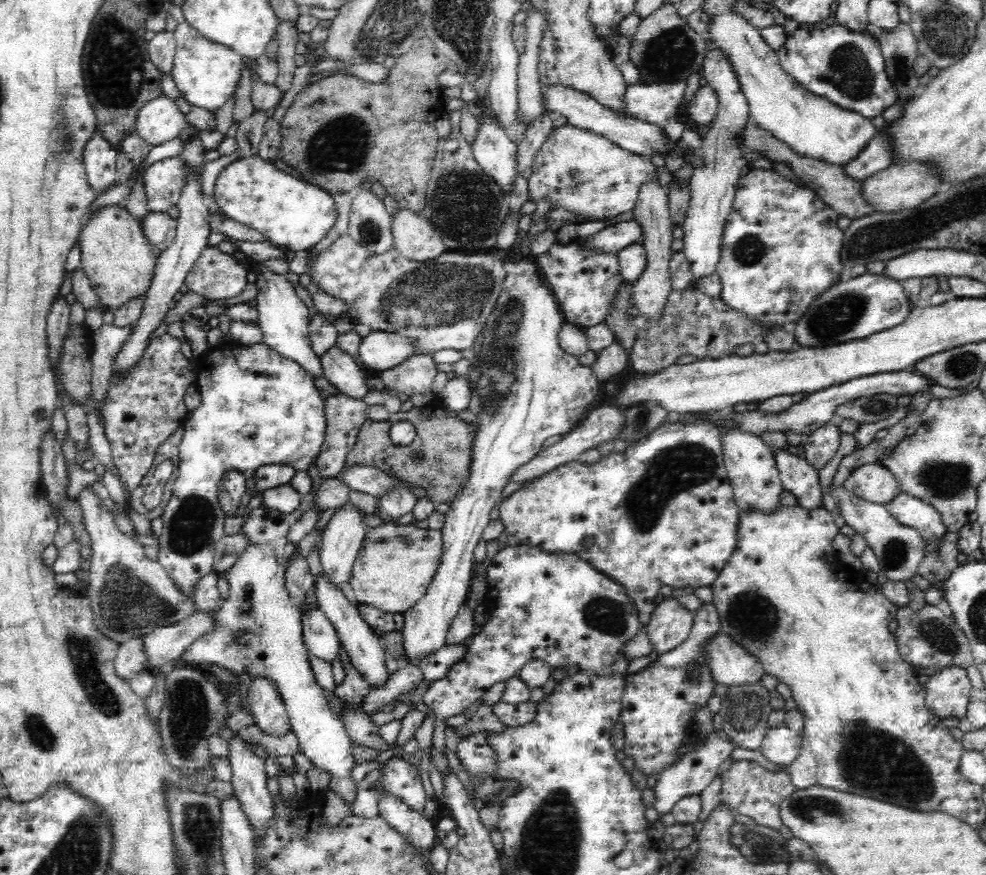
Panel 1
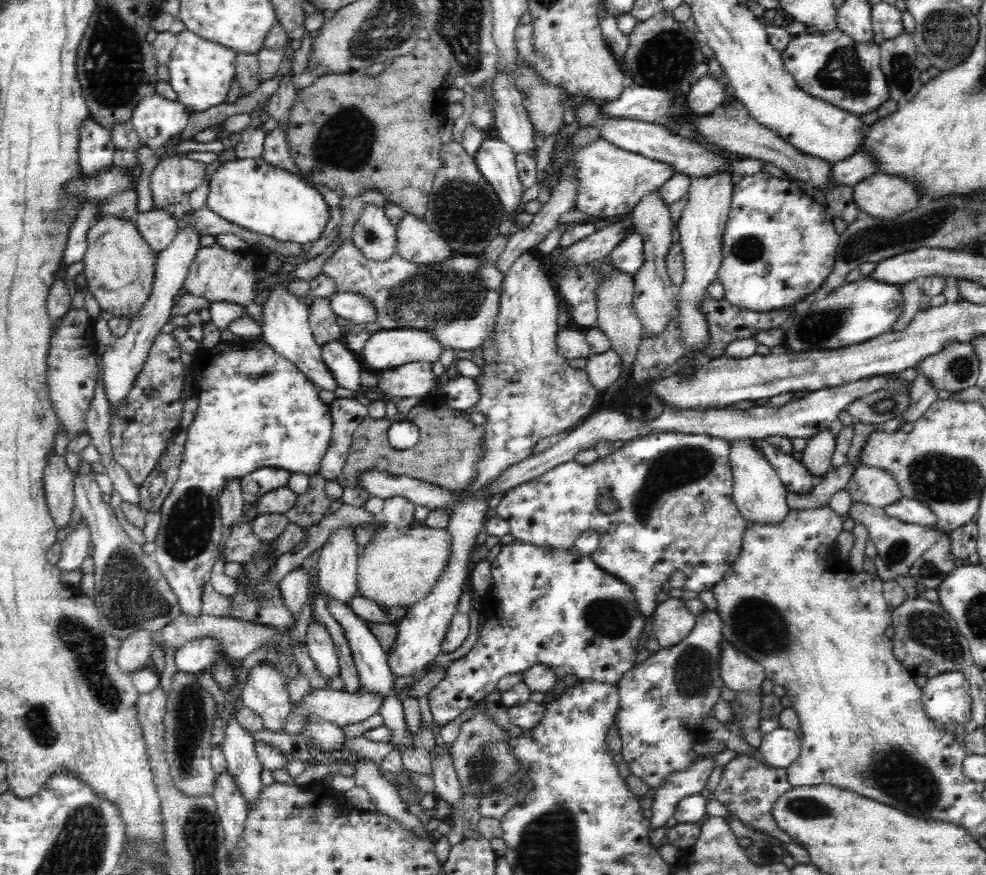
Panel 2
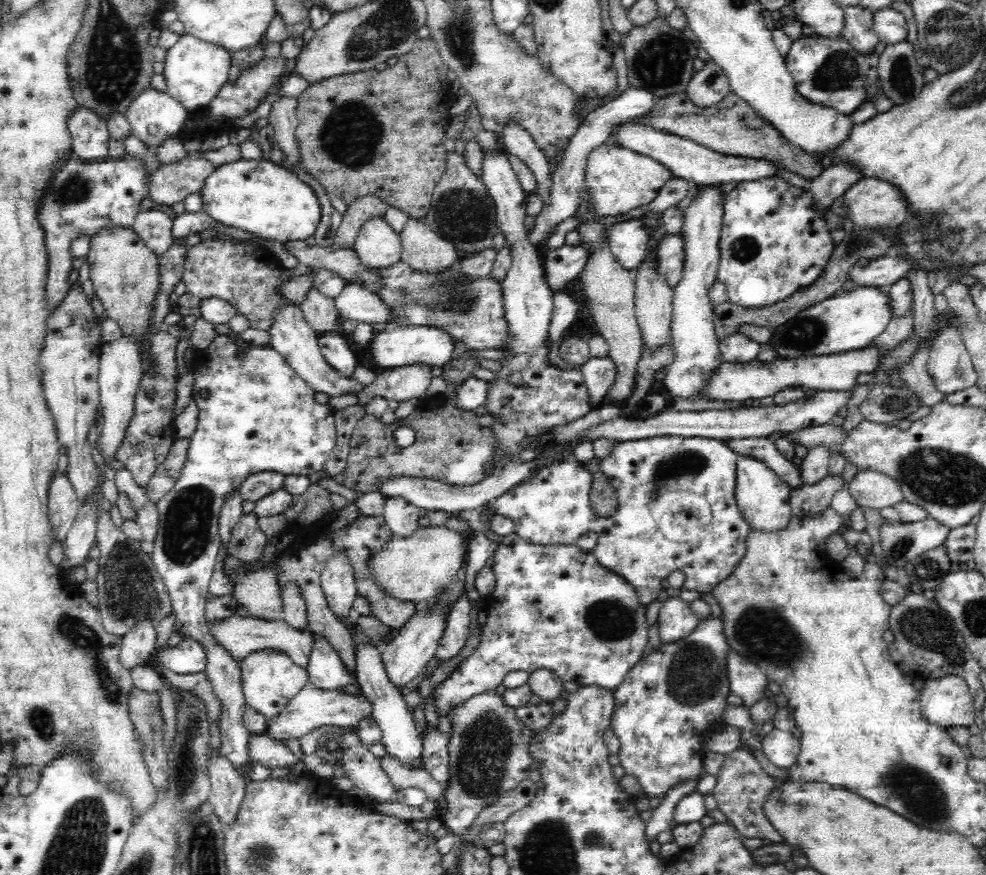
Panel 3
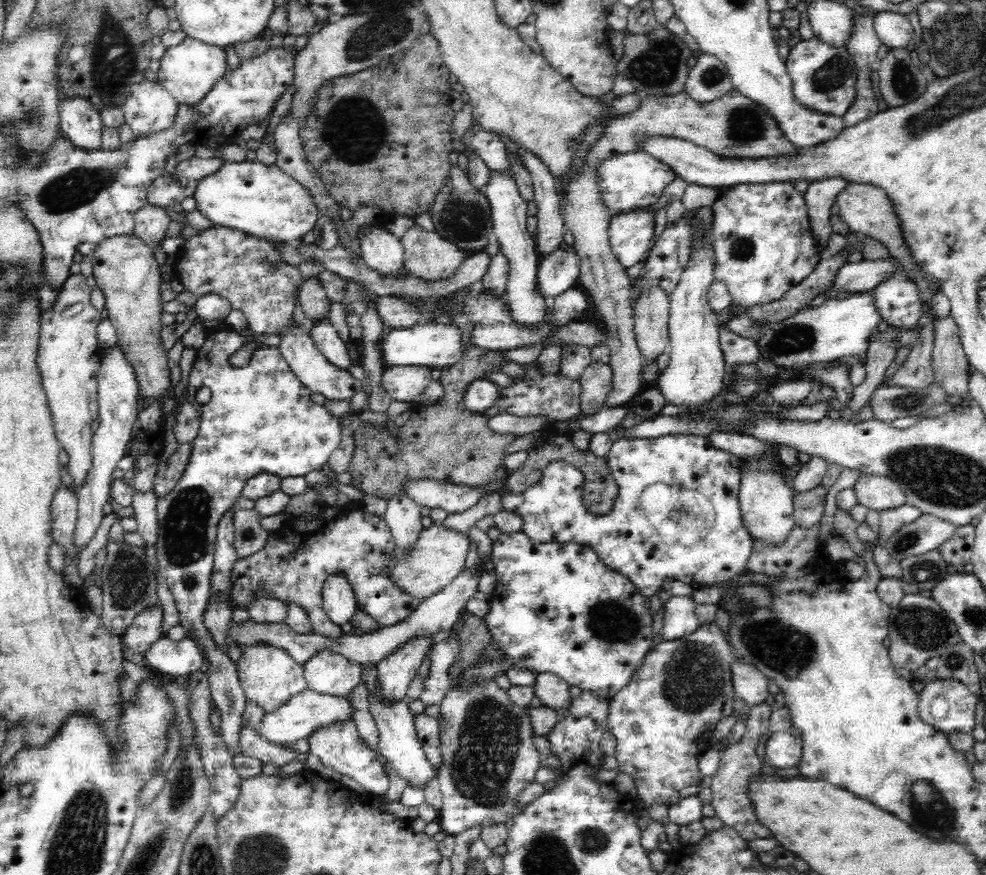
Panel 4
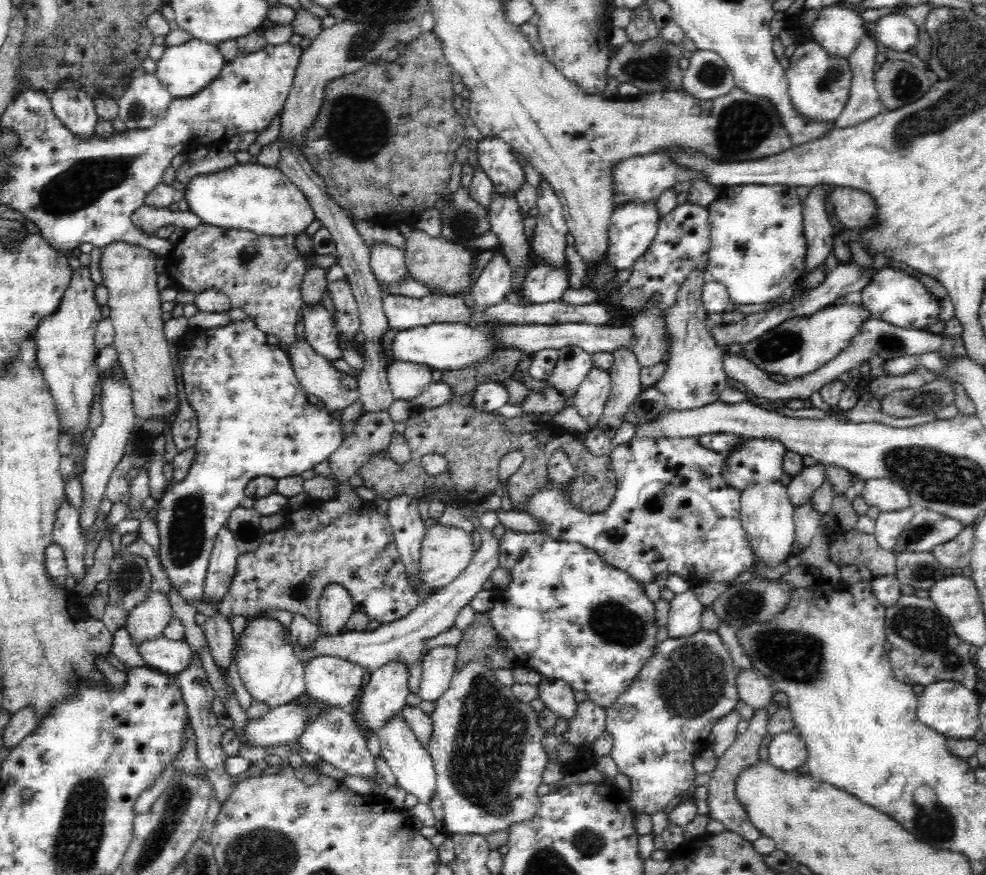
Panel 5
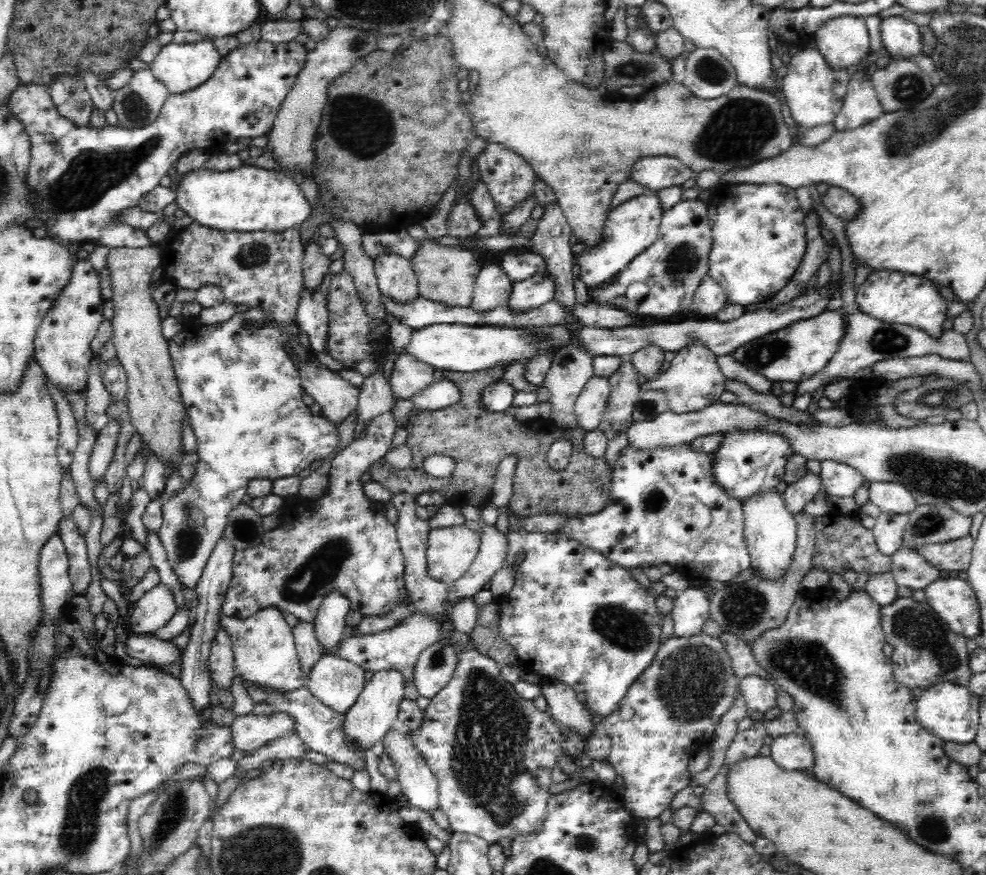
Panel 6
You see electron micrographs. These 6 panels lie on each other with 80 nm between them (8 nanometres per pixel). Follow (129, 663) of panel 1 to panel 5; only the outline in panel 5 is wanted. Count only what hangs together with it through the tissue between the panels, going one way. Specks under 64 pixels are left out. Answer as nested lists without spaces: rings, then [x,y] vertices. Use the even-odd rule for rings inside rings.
[[[151,591],[128,613],[126,624],[132,642],[140,644],[162,637],[162,630],[172,618],[171,610],[169,597],[165,592]]]

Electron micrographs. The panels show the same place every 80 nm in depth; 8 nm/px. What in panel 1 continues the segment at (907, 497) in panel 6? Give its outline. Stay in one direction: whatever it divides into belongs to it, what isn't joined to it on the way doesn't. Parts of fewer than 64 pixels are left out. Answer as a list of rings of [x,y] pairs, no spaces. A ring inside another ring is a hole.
[[[877,463],[864,464],[854,469],[843,486],[848,493],[862,500],[883,505],[901,492],[894,475]]]

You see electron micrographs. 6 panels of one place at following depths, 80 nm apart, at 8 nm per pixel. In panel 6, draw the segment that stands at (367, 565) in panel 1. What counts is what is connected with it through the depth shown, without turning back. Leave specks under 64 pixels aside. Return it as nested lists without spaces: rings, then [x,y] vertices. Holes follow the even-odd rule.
[[[464,525],[450,526],[448,528],[431,529],[430,538],[427,539],[427,574],[436,581],[452,584],[465,572],[478,554],[481,534],[468,529]]]

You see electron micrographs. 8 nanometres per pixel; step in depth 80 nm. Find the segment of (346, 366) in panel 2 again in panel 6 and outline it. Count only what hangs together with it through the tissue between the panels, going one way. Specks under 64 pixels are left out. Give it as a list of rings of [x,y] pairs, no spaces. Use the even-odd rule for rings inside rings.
[[[301,288],[296,313],[299,329],[308,334],[314,352],[326,353],[326,332],[328,332],[328,309],[326,297],[320,289]]]

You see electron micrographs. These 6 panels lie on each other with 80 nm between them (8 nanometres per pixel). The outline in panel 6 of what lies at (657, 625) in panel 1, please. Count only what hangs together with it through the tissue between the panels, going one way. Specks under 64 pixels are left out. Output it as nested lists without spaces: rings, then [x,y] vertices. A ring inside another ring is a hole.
[[[702,588],[677,591],[671,610],[674,619],[673,636],[688,638],[703,632],[704,623],[710,618],[709,598]]]

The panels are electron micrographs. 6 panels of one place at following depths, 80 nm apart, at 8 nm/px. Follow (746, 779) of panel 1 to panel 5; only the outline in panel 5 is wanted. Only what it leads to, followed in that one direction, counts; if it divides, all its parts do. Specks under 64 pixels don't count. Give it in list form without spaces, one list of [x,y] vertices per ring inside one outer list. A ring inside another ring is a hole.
[[[766,709],[755,711],[754,716],[749,720],[747,730],[744,733],[737,733],[734,744],[726,750],[722,758],[719,758],[715,769],[710,773],[710,778],[708,778],[708,784],[706,786],[708,788],[706,801],[709,808],[709,818],[722,822],[727,831],[734,831],[751,843],[757,838],[760,838],[761,834],[760,831],[750,823],[750,819],[748,819],[744,807],[740,805],[740,801],[736,799],[736,795],[734,795],[734,782],[736,782],[736,776],[742,772],[742,768],[746,768],[746,766],[758,762],[760,742],[762,742],[762,738],[766,736],[768,721]]]

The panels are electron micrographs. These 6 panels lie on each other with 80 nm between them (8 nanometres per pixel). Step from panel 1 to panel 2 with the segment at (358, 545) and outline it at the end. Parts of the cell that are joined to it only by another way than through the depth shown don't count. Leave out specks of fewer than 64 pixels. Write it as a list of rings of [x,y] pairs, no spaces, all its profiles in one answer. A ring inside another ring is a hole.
[[[340,527],[331,532],[330,538],[321,546],[318,561],[318,586],[330,599],[349,605],[357,594],[358,546],[354,539],[354,527]]]

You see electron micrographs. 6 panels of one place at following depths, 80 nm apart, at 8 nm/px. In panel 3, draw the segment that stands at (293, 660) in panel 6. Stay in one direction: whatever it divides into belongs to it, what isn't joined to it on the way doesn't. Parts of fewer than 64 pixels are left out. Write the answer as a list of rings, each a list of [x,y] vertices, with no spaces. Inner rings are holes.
[[[264,649],[248,654],[240,660],[239,668],[247,706],[258,710],[267,721],[285,710],[287,702],[290,702],[308,681],[307,670],[296,665],[286,653],[278,649]]]

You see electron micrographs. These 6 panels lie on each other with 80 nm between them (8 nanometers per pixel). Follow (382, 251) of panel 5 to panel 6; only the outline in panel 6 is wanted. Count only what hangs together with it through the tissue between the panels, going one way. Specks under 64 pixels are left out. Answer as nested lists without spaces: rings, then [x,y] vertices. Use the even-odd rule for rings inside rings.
[[[382,252],[375,258],[374,266],[377,283],[384,299],[407,305],[415,303],[420,297],[419,284],[411,261]]]

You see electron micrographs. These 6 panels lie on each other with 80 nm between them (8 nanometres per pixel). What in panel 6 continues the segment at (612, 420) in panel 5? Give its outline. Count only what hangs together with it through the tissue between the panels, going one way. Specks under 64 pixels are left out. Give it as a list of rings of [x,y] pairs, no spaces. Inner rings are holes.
[[[624,359],[619,369],[609,378],[609,400],[599,430],[612,440],[626,434],[633,424],[633,411],[641,388],[637,370],[630,359]]]

